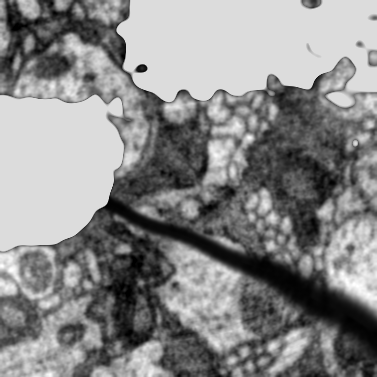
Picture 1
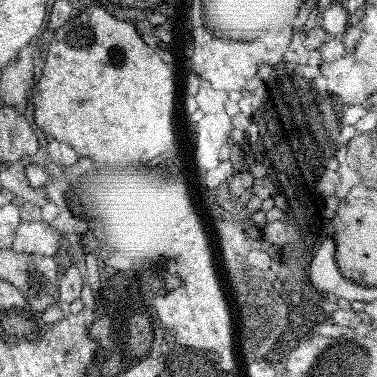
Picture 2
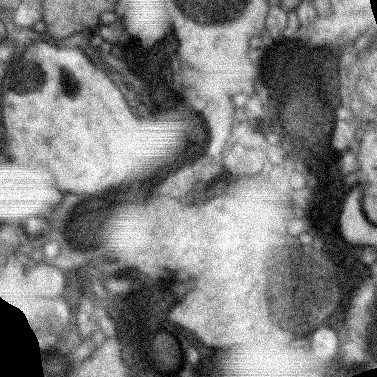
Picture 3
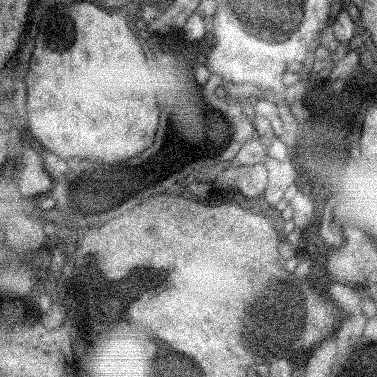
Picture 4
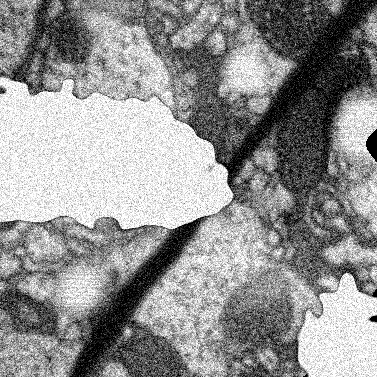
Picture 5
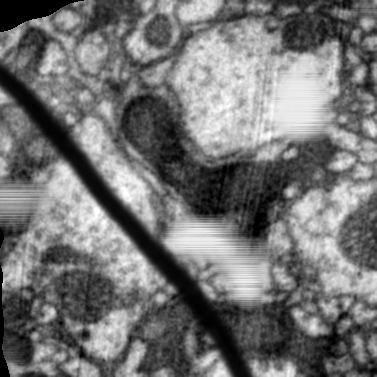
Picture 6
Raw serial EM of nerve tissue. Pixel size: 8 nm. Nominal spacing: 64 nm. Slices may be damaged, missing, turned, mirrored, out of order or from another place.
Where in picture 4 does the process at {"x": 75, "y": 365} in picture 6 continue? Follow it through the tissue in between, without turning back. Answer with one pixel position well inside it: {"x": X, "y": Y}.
{"x": 351, "y": 331}

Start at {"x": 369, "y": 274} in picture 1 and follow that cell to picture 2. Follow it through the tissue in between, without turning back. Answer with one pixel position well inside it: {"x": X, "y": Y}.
{"x": 376, "y": 240}

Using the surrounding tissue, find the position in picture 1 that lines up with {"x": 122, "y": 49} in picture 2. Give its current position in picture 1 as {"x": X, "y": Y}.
{"x": 97, "y": 71}

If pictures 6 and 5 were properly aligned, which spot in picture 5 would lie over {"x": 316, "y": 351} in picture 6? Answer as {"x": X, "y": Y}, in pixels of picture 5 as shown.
{"x": 340, "y": 62}

